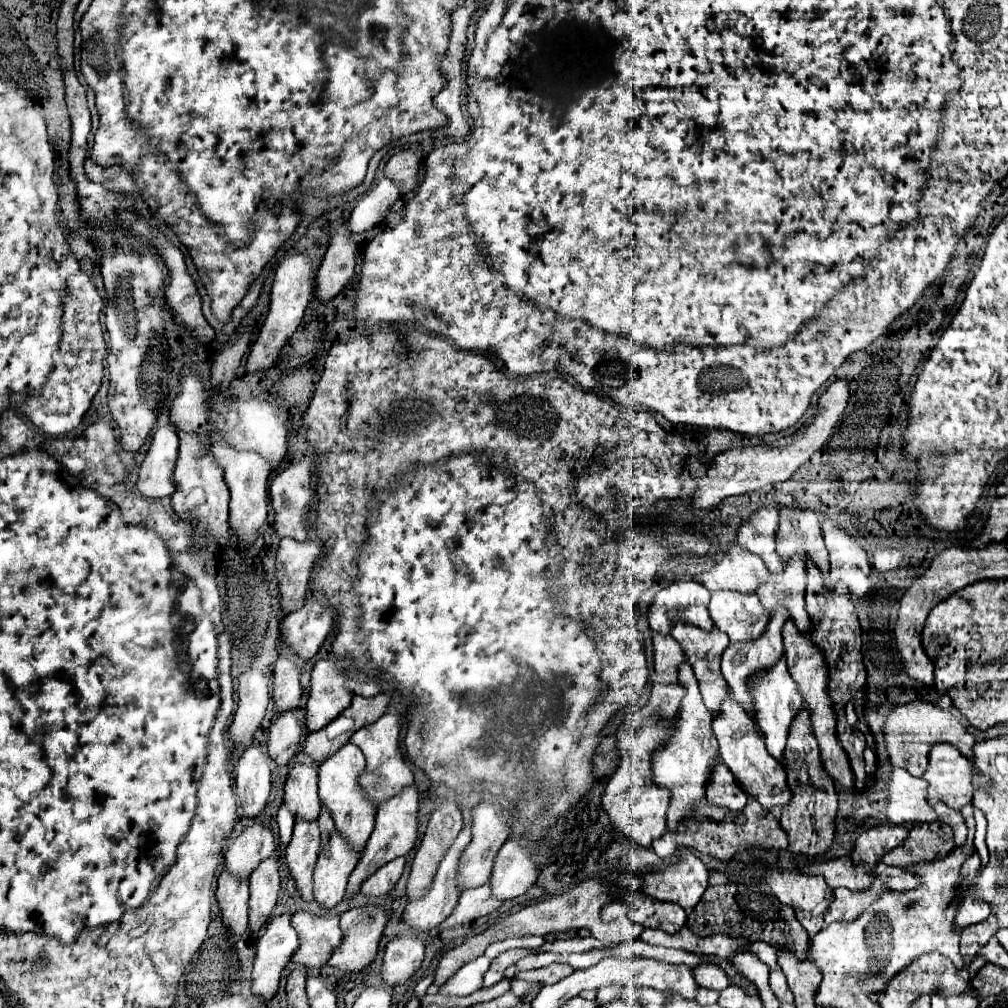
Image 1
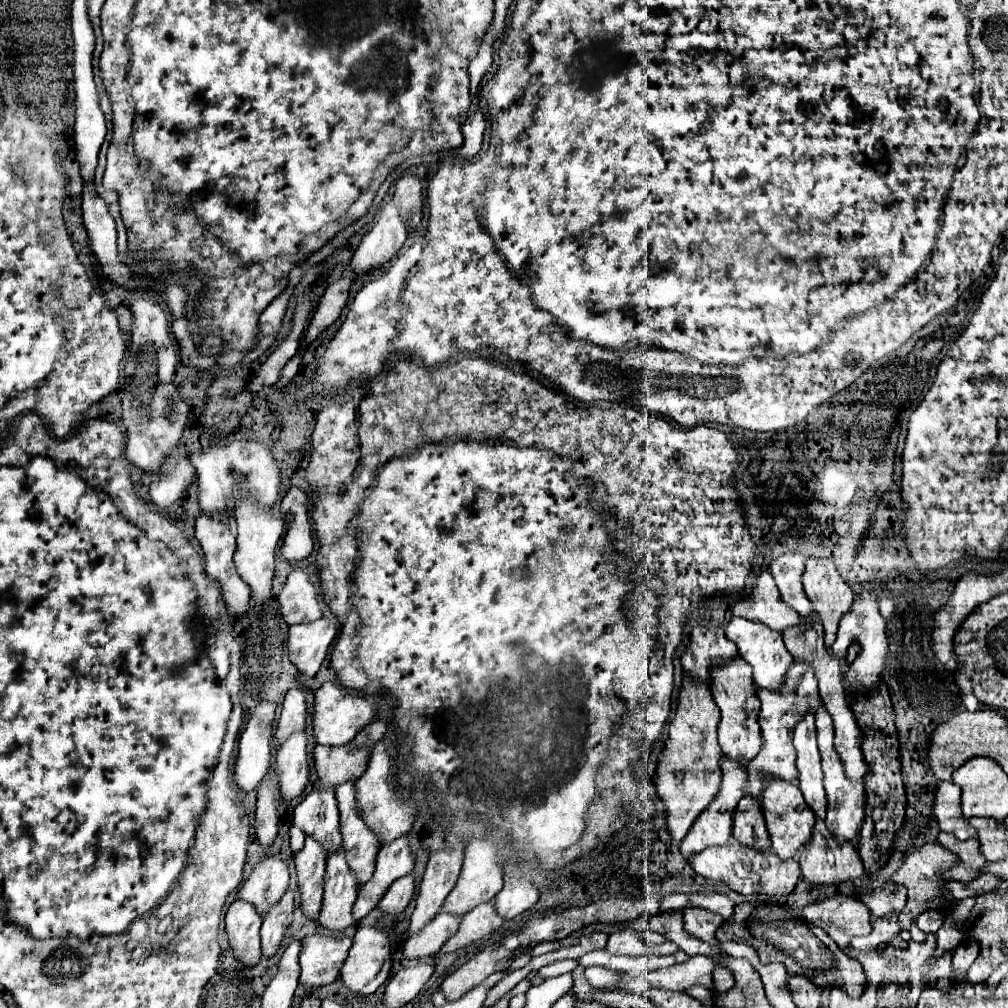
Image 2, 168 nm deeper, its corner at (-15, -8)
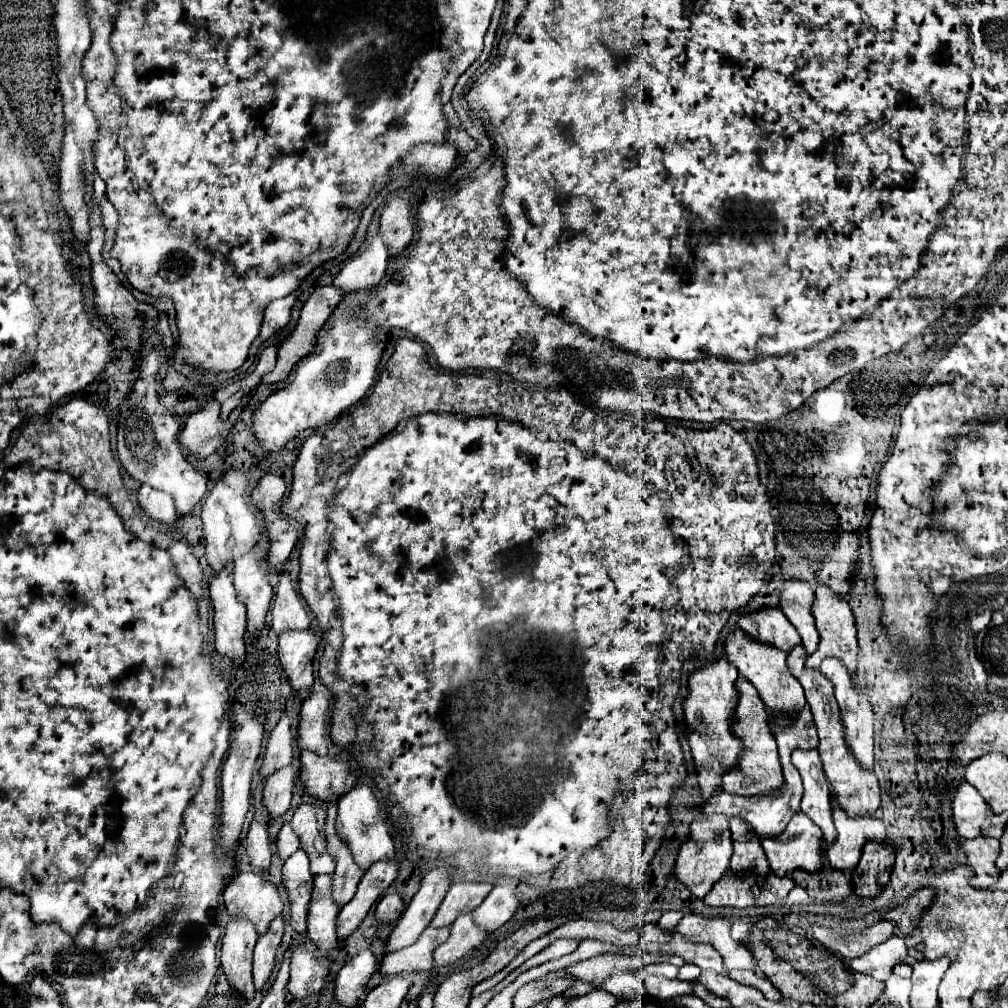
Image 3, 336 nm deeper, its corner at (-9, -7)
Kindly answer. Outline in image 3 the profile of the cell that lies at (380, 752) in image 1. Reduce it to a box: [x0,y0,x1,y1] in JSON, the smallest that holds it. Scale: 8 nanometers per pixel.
[338,785,394,871]

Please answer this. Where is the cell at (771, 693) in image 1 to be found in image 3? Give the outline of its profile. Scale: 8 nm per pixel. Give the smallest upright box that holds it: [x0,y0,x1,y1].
[792,749,836,845]

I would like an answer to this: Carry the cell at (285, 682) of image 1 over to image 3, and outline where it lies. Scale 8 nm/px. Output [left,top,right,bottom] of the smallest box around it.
[260,713,294,777]

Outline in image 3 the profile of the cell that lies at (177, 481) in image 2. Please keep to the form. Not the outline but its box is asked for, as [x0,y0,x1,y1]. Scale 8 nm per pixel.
[138,485,178,523]

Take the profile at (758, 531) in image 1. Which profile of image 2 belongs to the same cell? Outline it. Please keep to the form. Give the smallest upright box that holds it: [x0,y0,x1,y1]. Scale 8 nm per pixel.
[770,554,816,624]

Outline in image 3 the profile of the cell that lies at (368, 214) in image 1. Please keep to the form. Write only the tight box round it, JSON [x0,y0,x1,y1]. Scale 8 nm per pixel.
[334,231,390,293]

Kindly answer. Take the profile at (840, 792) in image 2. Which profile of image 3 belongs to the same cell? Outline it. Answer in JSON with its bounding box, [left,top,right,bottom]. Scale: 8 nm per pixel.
[826,793,886,871]

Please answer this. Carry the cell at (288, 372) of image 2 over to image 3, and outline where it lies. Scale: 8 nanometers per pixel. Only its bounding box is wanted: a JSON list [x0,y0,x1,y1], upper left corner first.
[262,285,344,383]

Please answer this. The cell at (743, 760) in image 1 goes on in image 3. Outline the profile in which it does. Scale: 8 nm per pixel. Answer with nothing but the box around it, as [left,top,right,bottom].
[762,811,822,875]

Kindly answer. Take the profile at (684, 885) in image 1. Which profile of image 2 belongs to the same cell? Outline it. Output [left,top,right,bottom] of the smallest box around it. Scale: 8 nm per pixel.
[690,894,734,920]

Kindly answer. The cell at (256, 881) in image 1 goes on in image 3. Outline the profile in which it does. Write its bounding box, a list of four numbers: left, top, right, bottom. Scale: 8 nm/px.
[254,915,284,991]

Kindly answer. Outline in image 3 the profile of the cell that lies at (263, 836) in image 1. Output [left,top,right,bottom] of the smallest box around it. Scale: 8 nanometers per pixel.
[224,873,284,935]

